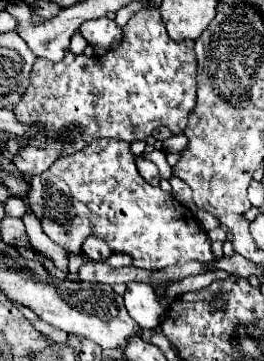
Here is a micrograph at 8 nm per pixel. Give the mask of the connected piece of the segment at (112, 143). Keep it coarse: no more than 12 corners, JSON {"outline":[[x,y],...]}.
{"outline":[[99,139],[31,179],[47,237],[105,239],[137,269],[215,261],[125,141]]}

